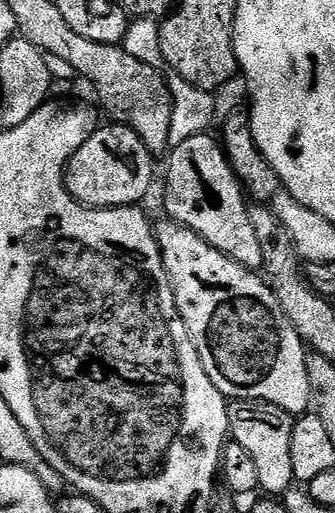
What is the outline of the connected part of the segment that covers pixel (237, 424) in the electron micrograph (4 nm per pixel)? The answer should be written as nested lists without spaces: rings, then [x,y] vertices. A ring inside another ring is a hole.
[[[233,401],[228,404],[229,435],[232,442],[243,445],[259,472],[259,488],[266,496],[281,497],[295,480],[291,469],[291,433],[294,416],[270,403]]]

